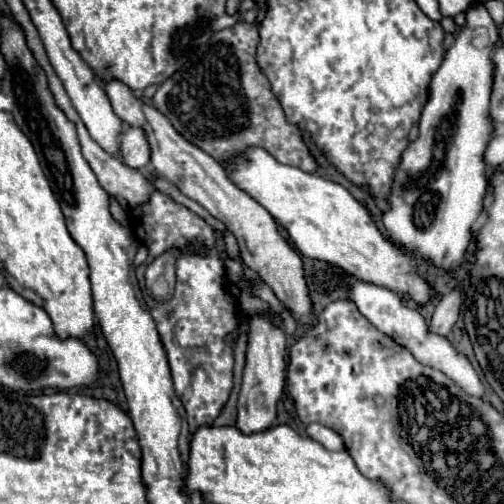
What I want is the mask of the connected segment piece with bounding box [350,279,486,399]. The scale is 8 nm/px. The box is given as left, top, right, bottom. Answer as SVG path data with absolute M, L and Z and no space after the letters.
M354 279L352 285L350 285L350 299L356 303L358 311L376 329L380 329L384 335L392 337L396 343L404 345L416 357L416 361L420 361L422 365L430 365L432 369L442 371L448 379L452 379L468 395L478 397L478 399L486 399L484 385L480 383L478 373L470 365L468 357L462 355L462 353L458 353L444 335L432 333L430 327L428 327L428 321L416 309L410 309L410 307L402 305L402 297L398 293L394 293L394 291L390 291L386 287L378 287L378 285L370 285L370 283L364 283L360 279Z

